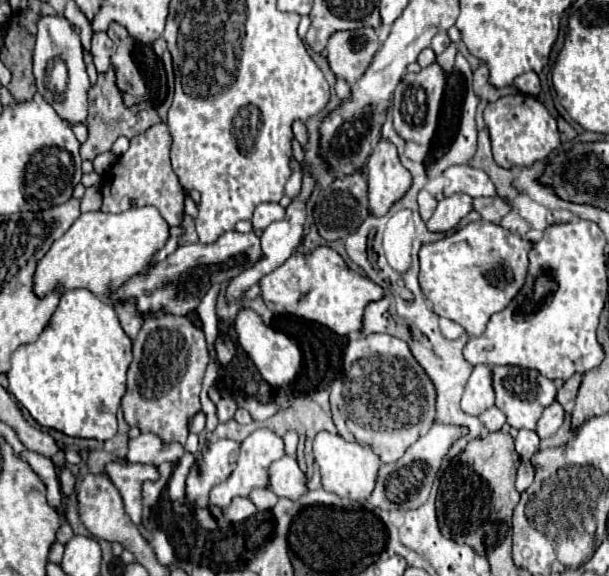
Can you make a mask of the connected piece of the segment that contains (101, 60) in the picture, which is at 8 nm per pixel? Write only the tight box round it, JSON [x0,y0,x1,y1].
[92,33,112,73]

